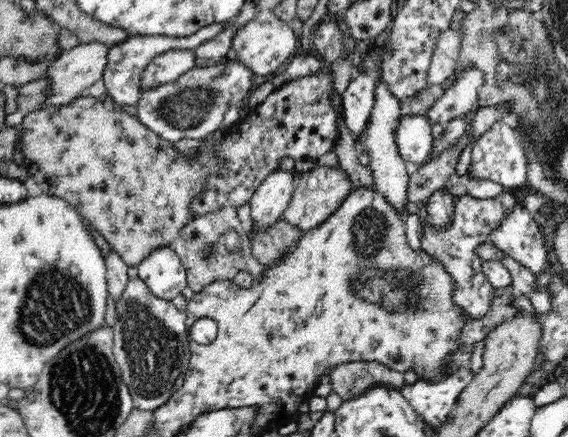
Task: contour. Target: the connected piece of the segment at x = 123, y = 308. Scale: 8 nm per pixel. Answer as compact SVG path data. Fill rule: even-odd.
M130 279L127 287L116 301L116 322L114 328L115 361L121 368L123 382L128 385L134 399L134 407L145 411L155 411L161 407L183 385L191 350L185 312L175 308L172 300L159 299L149 291L141 279Z

